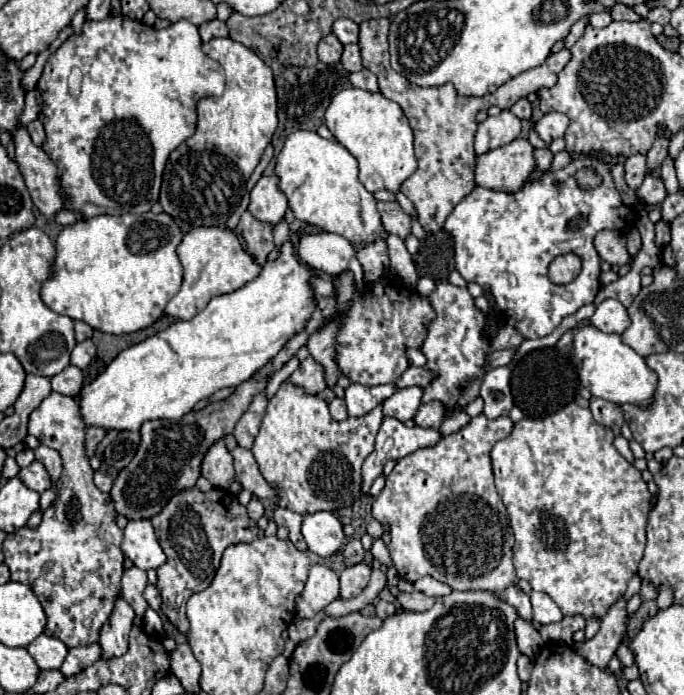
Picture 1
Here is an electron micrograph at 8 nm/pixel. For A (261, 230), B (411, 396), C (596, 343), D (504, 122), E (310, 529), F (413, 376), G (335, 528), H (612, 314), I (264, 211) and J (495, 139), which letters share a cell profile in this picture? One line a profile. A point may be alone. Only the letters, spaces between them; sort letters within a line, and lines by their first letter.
A
B
C
D J
E G
F
H
I

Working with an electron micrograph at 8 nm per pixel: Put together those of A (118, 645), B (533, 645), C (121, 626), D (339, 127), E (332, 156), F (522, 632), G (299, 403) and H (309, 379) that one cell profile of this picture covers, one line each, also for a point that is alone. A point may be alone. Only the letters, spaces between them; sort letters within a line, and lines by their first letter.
A C
B F
D
E
G
H

